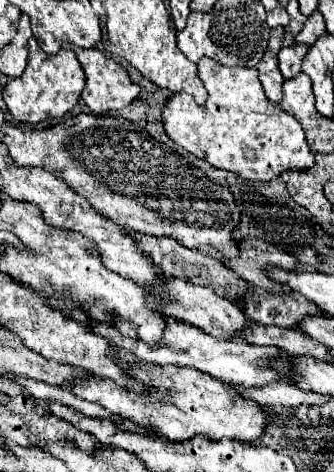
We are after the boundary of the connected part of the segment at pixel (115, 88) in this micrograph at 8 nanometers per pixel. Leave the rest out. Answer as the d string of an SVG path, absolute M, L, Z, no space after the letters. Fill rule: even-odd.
M63 44L63 48L75 52L75 56L77 56L77 60L79 60L79 64L81 64L85 76L87 76L83 100L91 108L93 114L105 114L105 112L111 112L111 110L121 110L121 108L129 106L137 98L137 94L141 92L141 88L131 82L127 72L117 62L113 62L109 56L105 56L101 50L97 50L97 48L89 48L89 50L77 48L73 44Z

